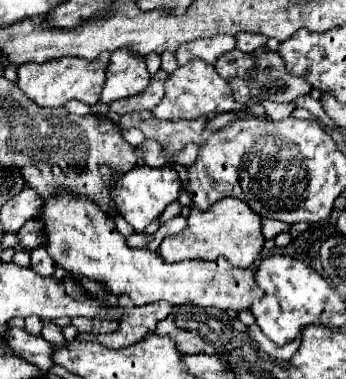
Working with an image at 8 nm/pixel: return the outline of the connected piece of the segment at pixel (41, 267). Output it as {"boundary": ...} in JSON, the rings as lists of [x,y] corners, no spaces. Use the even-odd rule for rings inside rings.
{"boundary":[[[38,246],[38,248],[32,250],[32,262],[30,262],[30,268],[36,270],[38,274],[52,276],[54,270],[56,270],[56,264],[54,264],[54,260],[48,256],[46,248],[44,248],[44,246]]]}

